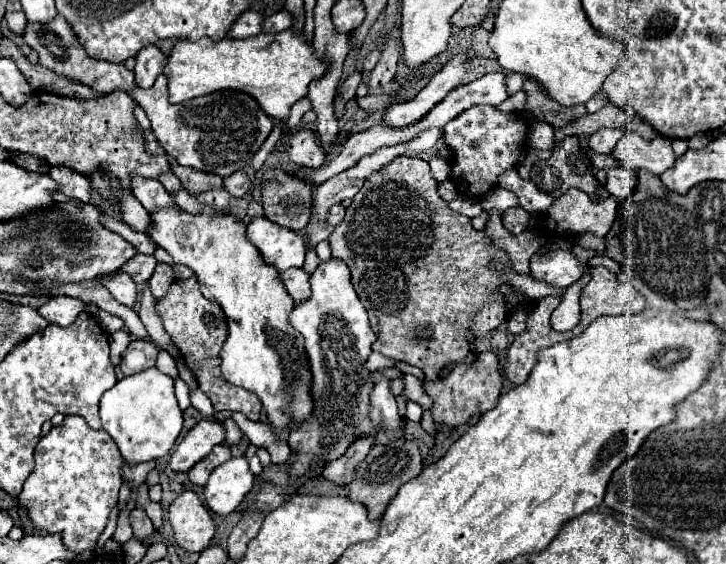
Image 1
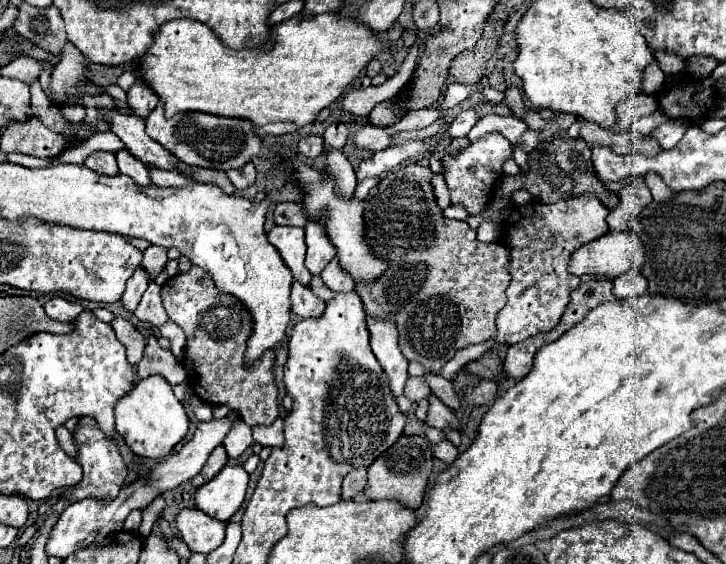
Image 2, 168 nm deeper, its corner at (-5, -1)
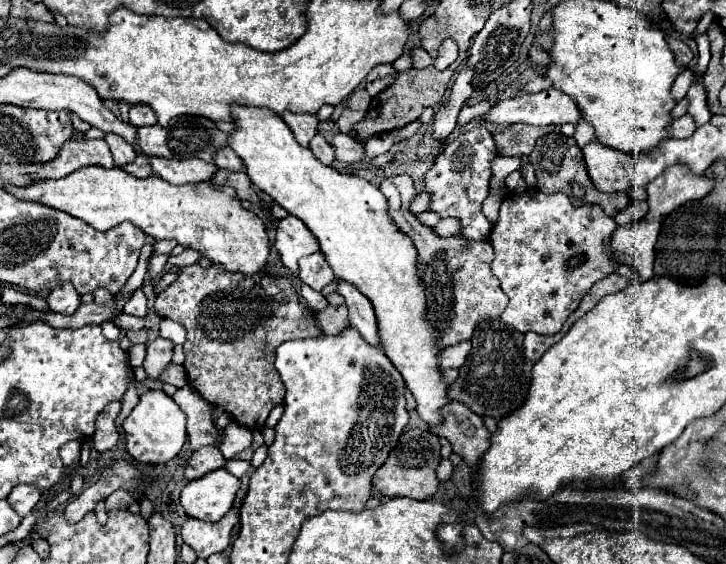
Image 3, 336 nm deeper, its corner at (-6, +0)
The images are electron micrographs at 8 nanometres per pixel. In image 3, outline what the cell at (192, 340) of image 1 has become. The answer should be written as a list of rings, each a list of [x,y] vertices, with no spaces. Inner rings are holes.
[[[200,265],[182,267],[178,279],[176,279],[172,285],[168,285],[168,287],[156,297],[154,311],[156,311],[160,317],[168,317],[168,319],[172,319],[172,321],[182,323],[182,325],[186,327],[186,331],[188,331],[186,343],[184,343],[184,353],[186,353],[184,369],[186,369],[188,385],[190,385],[194,391],[198,391],[210,405],[222,407],[224,411],[228,411],[228,413],[232,415],[234,421],[238,421],[240,425],[244,425],[244,427],[248,427],[248,429],[252,429],[252,431],[264,427],[264,423],[266,423],[270,411],[272,411],[276,405],[280,405],[280,403],[284,401],[284,385],[282,385],[280,375],[278,375],[278,371],[276,371],[276,367],[274,367],[274,351],[276,351],[276,347],[282,345],[282,343],[288,341],[288,339],[310,337],[310,335],[320,335],[320,333],[322,333],[322,331],[316,329],[316,325],[314,325],[312,313],[300,305],[300,297],[298,297],[298,293],[294,291],[292,283],[290,283],[286,277],[272,277],[272,275],[268,275],[268,273],[260,273],[260,275],[256,275],[256,279],[244,279],[244,275],[230,275],[230,273],[224,271],[222,267],[214,267],[214,265],[210,265],[210,267],[206,267],[206,269],[200,267]]]

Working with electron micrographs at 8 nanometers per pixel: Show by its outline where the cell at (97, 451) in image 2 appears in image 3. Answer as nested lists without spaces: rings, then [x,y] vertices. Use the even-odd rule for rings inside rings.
[[[108,403],[108,407],[104,407],[100,411],[100,415],[96,417],[96,431],[92,437],[94,449],[98,453],[114,453],[116,445],[118,445],[118,431],[116,431],[116,415],[120,413],[120,403]]]

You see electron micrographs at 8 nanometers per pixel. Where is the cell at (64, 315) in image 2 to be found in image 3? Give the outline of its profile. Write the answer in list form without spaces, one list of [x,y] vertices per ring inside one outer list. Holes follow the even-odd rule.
[[[64,283],[62,287],[50,291],[50,295],[48,295],[46,301],[48,301],[48,307],[54,313],[72,315],[78,309],[78,305],[80,305],[80,295],[76,293],[76,289],[70,283]]]

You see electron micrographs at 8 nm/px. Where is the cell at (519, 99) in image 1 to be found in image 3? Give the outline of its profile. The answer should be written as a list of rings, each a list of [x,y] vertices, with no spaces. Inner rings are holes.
[[[344,109],[342,115],[340,115],[340,119],[338,119],[338,127],[340,127],[342,131],[346,131],[346,135],[354,135],[354,125],[360,123],[360,121],[364,121],[364,117],[366,117],[366,111]],[[342,121],[344,121],[344,125],[340,125]]]

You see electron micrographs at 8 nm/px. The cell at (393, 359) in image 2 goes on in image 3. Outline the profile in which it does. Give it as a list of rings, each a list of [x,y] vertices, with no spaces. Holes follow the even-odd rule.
[[[338,281],[336,291],[346,299],[346,307],[348,307],[348,313],[350,313],[350,323],[356,325],[360,335],[370,345],[382,349],[380,335],[378,335],[378,319],[376,319],[372,303],[360,291],[356,291],[352,285],[348,285],[344,281]]]

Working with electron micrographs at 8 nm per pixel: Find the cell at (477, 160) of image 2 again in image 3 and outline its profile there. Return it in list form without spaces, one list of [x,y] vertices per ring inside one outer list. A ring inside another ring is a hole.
[[[478,125],[462,135],[458,135],[446,149],[436,157],[434,167],[426,173],[426,191],[432,197],[430,209],[440,217],[456,217],[462,223],[462,235],[466,239],[488,239],[492,225],[482,215],[482,201],[490,191],[492,177],[492,161],[498,157],[498,149],[494,143],[494,135]]]

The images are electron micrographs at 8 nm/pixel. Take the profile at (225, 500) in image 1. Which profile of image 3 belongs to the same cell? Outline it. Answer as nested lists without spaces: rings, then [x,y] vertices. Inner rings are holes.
[[[226,467],[190,481],[180,495],[180,503],[190,517],[220,521],[230,509],[240,489],[240,479]]]

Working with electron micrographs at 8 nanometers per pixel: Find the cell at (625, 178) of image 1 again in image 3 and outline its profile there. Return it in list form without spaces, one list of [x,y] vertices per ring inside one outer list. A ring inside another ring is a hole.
[[[632,201],[624,211],[620,211],[620,213],[614,217],[614,221],[616,221],[618,225],[636,223],[638,219],[642,219],[642,217],[646,215],[646,211],[648,211],[646,201]]]

